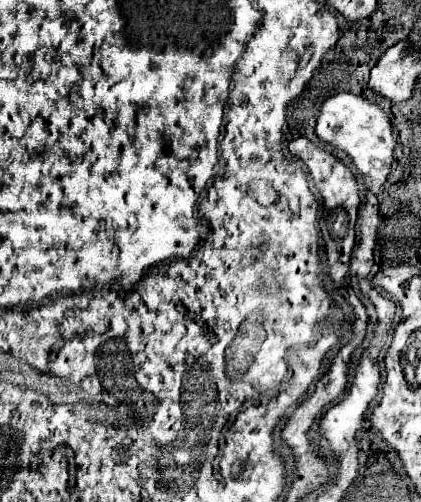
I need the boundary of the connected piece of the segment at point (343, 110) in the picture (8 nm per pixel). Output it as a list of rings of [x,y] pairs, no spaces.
[[[338,93],[338,95],[326,99],[320,109],[320,115],[318,115],[316,135],[322,141],[346,151],[352,157],[358,171],[364,177],[368,177],[370,191],[378,193],[378,189],[386,183],[386,177],[388,177],[392,161],[394,161],[396,133],[394,133],[388,113],[376,101],[370,101],[370,99],[354,95],[354,93]]]

